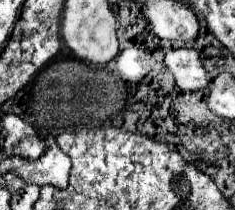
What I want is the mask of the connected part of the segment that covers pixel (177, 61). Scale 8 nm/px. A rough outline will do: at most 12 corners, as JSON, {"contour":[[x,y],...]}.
{"contour":[[194,49],[168,51],[164,65],[182,91],[210,85]]}

